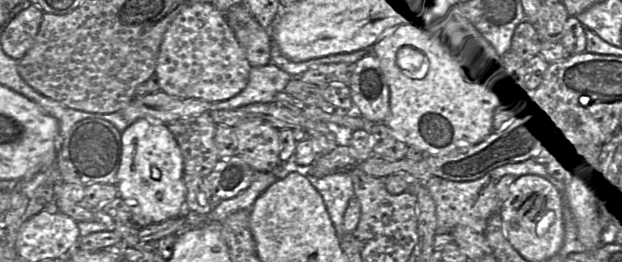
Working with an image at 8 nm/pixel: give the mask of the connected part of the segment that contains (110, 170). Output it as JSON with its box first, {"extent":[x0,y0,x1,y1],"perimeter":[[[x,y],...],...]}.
{"extent":[56,119,121,186],"perimeter":[[[85,119],[77,122],[65,138],[61,138],[56,160],[59,181],[84,186],[93,183],[116,185],[116,175],[121,161],[121,145],[121,132],[108,121]]]}

